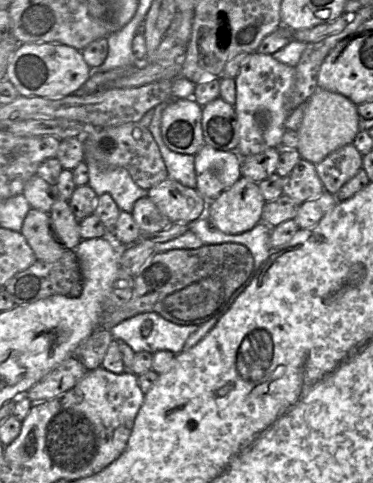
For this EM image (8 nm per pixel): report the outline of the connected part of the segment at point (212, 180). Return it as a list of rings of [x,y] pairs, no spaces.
[[[207,144],[194,155],[198,193],[211,201],[241,176],[241,157],[234,151],[217,150]]]

